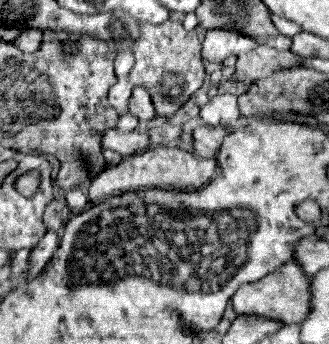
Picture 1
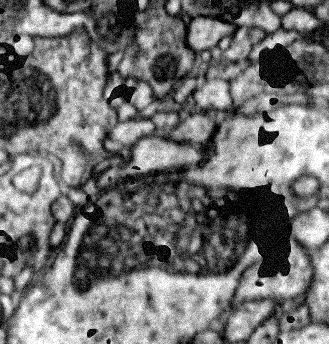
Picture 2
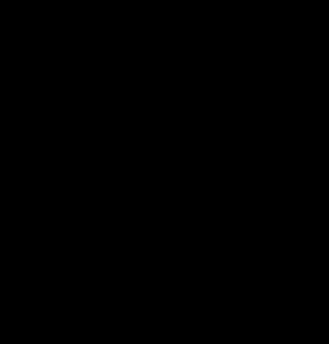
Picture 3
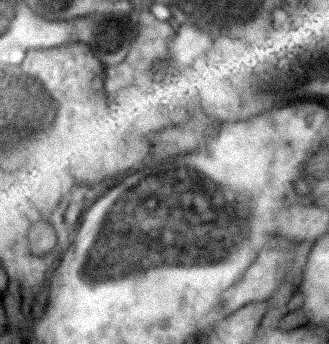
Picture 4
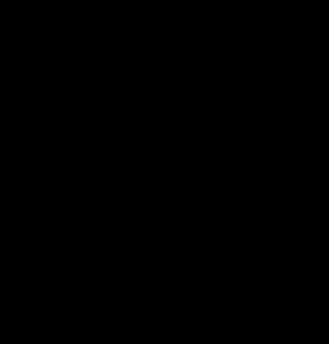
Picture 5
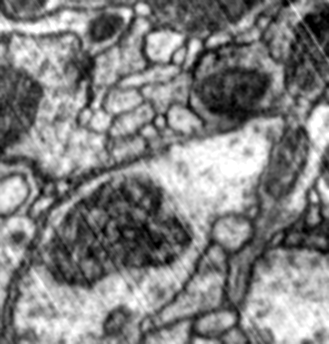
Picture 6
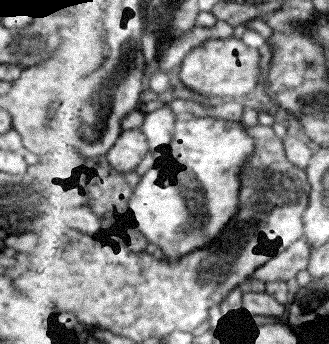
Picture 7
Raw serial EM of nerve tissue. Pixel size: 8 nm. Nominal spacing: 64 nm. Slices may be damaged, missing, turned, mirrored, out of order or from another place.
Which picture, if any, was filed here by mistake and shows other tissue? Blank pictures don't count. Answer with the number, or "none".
7

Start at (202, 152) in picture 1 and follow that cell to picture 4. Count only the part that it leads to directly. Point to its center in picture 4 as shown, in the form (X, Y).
(172, 144)

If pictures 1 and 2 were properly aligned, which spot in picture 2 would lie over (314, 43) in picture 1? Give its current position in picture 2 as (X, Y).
(301, 17)

